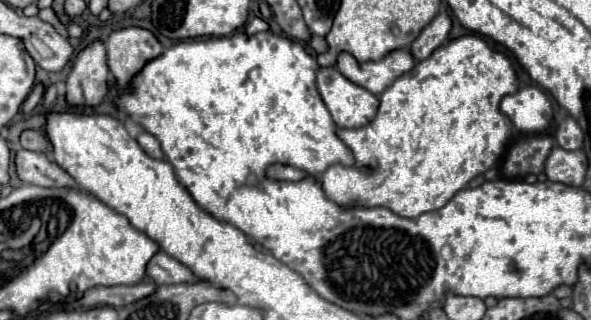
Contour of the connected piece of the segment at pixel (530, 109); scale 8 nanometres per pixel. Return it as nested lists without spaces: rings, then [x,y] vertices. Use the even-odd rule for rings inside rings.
[[[534,85],[524,87],[512,95],[506,95],[500,103],[500,109],[522,133],[546,131],[554,115],[548,95]]]

